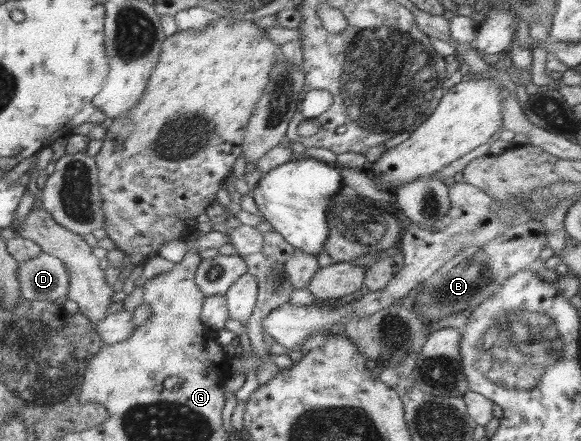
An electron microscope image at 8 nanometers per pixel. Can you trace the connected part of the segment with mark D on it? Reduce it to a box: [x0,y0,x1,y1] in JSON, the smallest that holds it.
[17,252,69,302]

